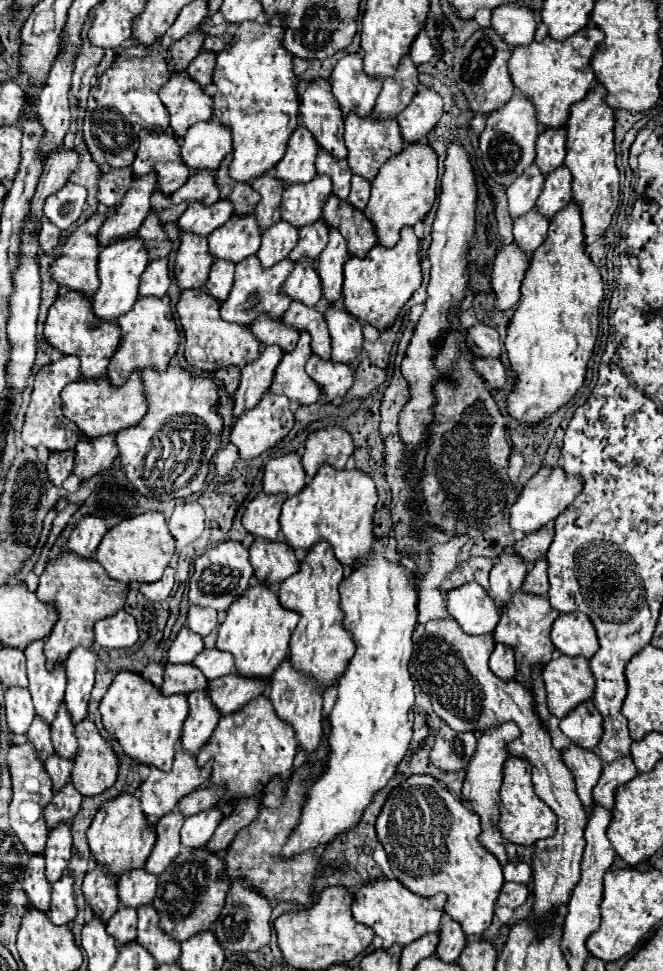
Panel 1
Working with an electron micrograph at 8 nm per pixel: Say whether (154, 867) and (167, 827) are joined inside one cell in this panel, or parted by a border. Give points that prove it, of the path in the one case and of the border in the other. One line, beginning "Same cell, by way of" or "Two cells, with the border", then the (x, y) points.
Same cell, by way of (162, 847)

